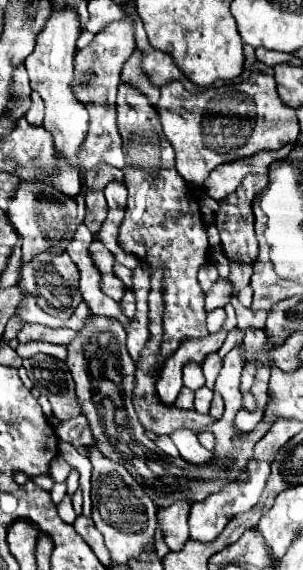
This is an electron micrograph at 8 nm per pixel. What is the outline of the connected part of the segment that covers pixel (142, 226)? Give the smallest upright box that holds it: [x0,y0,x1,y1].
[117,83,209,367]

